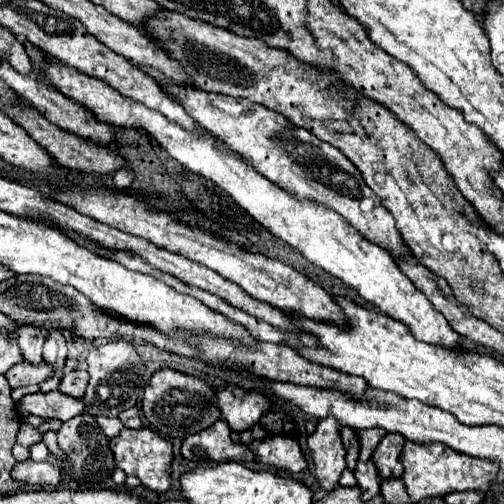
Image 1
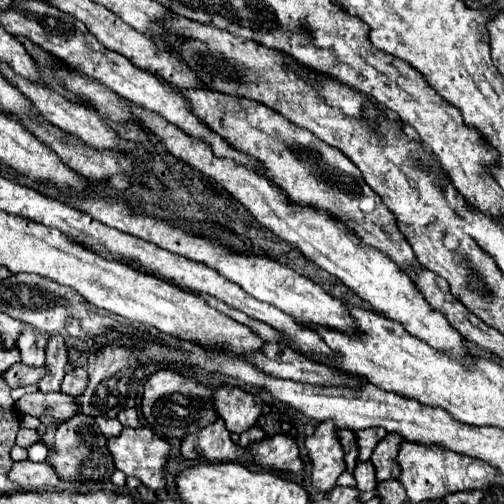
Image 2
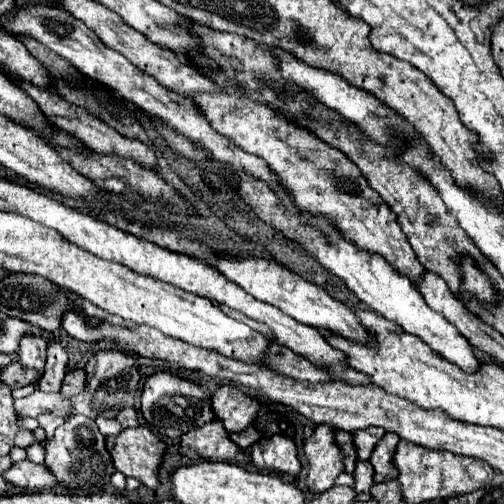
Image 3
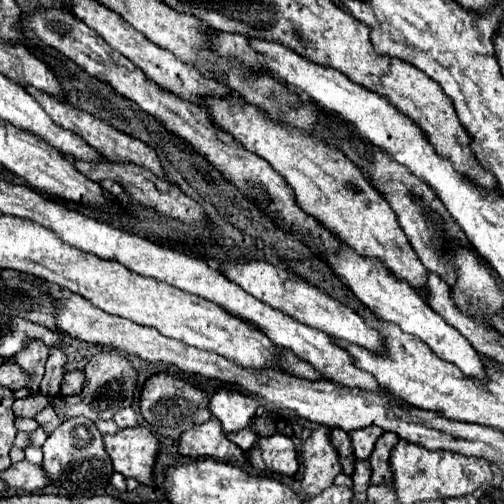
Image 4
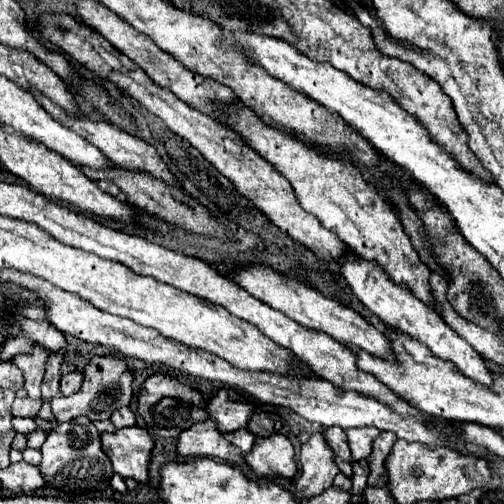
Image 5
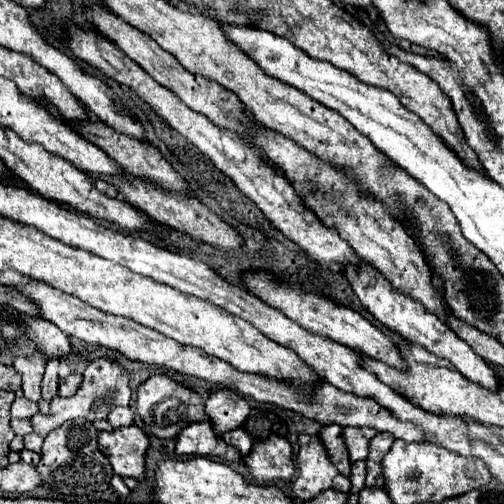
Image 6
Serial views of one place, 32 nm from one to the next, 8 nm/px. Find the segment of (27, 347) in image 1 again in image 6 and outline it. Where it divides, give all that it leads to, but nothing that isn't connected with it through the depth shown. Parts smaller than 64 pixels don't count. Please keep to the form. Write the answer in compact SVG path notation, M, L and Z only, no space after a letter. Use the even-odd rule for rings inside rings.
M36 352L32 358L16 358L14 366L22 374L24 396L34 400L34 402L38 402L40 408L44 408L44 400L40 396L40 382L42 382L44 366L46 366L44 356L40 352Z

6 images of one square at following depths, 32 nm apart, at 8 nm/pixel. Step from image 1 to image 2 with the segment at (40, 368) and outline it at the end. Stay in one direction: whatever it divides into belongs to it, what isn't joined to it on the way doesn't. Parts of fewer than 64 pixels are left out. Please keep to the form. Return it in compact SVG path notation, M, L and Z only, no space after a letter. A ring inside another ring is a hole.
M14 364L8 372L4 372L4 380L10 384L10 388L18 388L28 384L38 384L46 374L48 374L46 366L32 368L26 364Z

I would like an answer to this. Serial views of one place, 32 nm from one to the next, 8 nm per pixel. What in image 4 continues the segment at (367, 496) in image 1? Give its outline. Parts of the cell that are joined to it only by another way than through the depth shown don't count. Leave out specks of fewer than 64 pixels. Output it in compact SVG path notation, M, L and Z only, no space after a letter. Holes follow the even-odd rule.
M368 460L354 464L354 474L352 474L354 486L352 486L352 490L354 490L356 498L360 498L360 500L366 500L366 490L370 486L370 474L372 474L372 468L370 468Z

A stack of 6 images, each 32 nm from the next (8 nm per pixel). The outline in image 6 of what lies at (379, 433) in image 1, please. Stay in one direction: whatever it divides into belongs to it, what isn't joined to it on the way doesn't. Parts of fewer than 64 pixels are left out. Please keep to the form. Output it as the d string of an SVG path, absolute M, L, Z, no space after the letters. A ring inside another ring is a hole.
M344 428L346 446L350 450L350 460L366 460L368 444L378 434L376 428Z

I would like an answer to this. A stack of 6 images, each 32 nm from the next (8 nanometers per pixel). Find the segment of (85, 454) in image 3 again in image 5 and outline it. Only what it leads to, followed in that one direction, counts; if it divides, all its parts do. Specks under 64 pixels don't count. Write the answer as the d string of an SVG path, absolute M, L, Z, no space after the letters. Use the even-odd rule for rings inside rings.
M80 416L70 422L58 424L42 444L42 464L40 472L46 480L46 486L38 490L44 496L58 496L58 498L82 498L82 496L98 496L110 486L110 478L114 474L108 456L100 444L100 432L96 426Z

